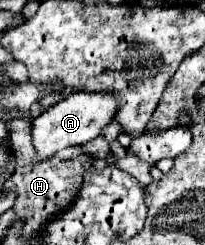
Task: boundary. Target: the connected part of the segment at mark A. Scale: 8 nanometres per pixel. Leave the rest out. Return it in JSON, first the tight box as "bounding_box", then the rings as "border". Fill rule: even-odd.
{"bounding_box":[33,94,117,160],"border":[[[69,94],[65,100],[45,110],[39,118],[33,120],[33,146],[37,148],[37,158],[45,160],[57,154],[59,150],[73,144],[87,144],[95,140],[101,130],[115,118],[117,114],[117,96],[115,94]]]}

